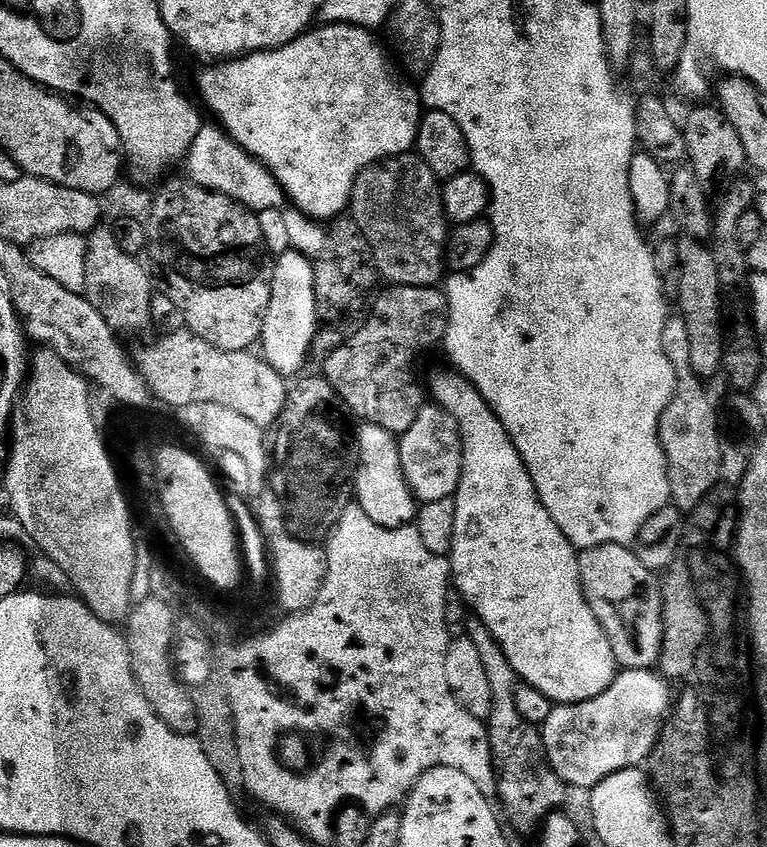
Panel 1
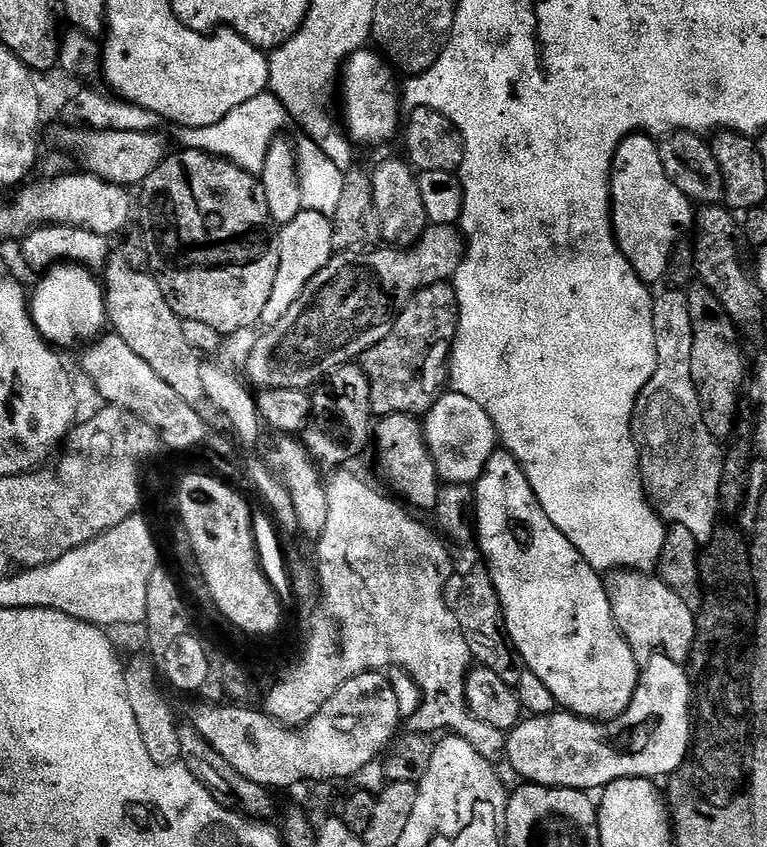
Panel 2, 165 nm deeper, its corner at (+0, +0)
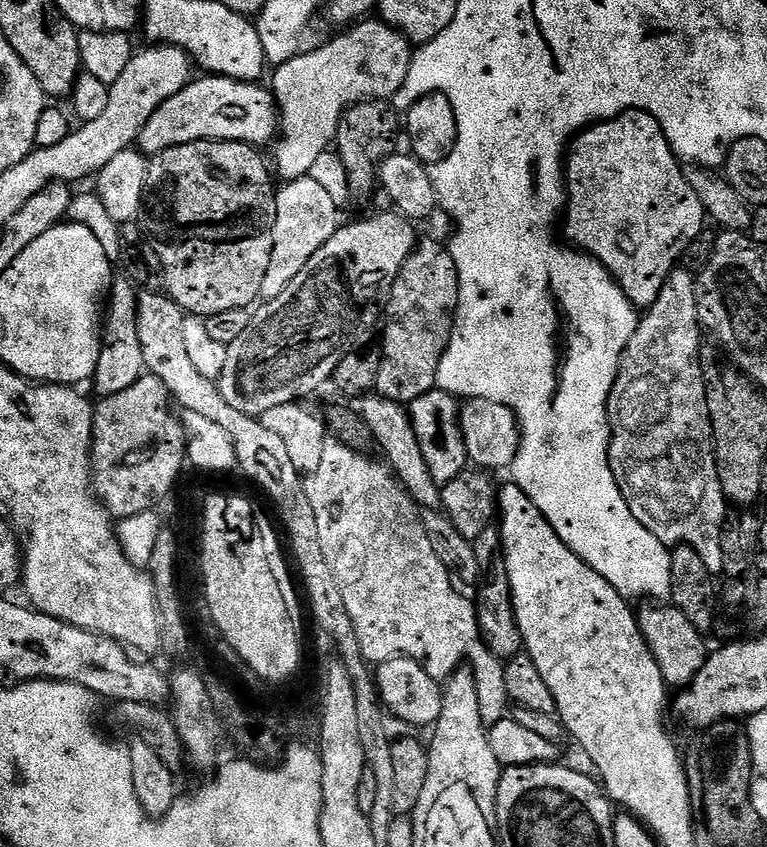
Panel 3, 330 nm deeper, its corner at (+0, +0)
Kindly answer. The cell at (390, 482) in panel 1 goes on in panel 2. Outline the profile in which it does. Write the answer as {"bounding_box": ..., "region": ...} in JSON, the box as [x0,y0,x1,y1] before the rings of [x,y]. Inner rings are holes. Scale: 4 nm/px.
{"bounding_box":[374,416,441,509],"region":[[[399,416],[381,419],[374,428],[374,448],[375,444],[376,456],[380,459],[380,468],[384,471],[385,478],[392,483],[393,490],[391,491],[401,492],[409,500],[407,503],[413,509],[435,509],[441,485],[438,483],[432,456],[428,453],[421,425],[415,419]]]}

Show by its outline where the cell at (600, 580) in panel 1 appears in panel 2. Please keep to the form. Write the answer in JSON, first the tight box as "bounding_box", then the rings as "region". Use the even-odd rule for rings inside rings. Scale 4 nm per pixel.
{"bounding_box":[603,570,696,665],"region":[[[613,570],[603,577],[606,598],[614,614],[617,630],[626,638],[626,642],[640,658],[651,658],[657,654],[670,658],[675,664],[687,665],[696,641],[696,614],[686,606],[670,586],[666,586],[655,575],[631,570]]]}

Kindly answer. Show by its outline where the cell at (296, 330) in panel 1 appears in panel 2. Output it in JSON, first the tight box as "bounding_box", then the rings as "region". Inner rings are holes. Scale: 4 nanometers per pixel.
{"bounding_box":[261,209,336,327],"region":[[[303,209],[292,222],[279,229],[277,244],[279,246],[278,273],[274,278],[270,301],[262,312],[261,320],[261,323],[267,327],[272,327],[274,322],[278,322],[278,319],[282,318],[287,310],[290,310],[310,278],[332,259],[336,247],[333,242],[331,219],[316,211]]]}

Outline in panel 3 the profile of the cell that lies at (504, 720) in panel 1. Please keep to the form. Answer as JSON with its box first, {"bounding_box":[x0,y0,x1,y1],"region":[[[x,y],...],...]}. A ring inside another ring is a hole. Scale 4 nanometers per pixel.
{"bounding_box":[472,526,525,662],"region":[[[493,526],[482,530],[482,534],[478,534],[478,538],[474,541],[472,549],[478,558],[478,566],[480,567],[480,579],[478,587],[475,589],[475,591],[477,590],[476,596],[474,595],[476,621],[490,654],[507,662],[521,655],[525,651],[525,646],[522,630],[518,626],[518,618],[514,614],[514,606],[512,605],[512,591],[506,574],[504,547],[499,527]]]}

